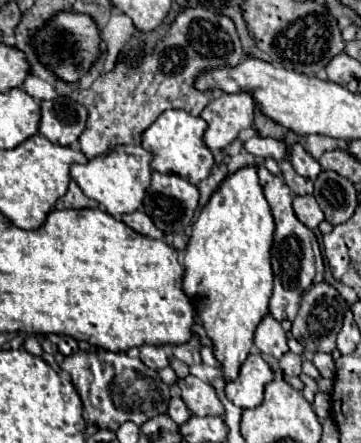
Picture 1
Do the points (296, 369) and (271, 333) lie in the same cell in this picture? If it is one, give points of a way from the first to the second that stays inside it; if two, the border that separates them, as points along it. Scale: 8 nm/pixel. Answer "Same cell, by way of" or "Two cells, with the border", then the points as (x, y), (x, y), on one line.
Two cells, with the border (275, 361), (277, 359), (280, 359), (284, 354), (286, 354), (289, 351)

